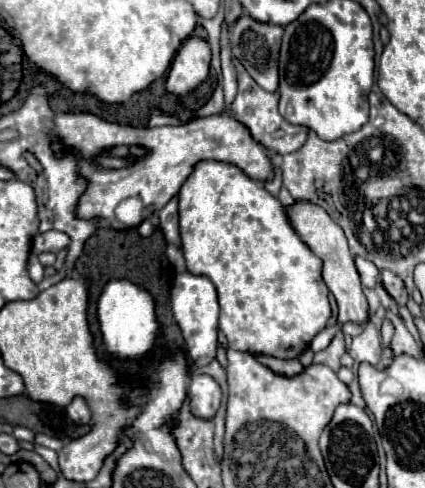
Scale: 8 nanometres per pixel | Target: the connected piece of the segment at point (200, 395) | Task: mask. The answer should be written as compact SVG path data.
M193 373L189 385L189 407L199 419L211 421L221 405L221 387L211 375Z

